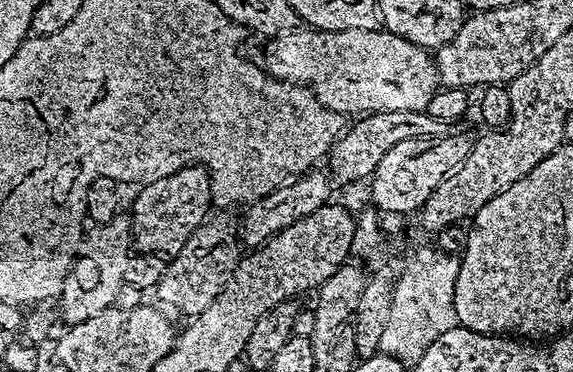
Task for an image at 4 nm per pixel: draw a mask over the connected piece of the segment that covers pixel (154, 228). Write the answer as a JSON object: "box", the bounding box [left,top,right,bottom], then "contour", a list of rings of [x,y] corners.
{"box":[131,165,213,257],"contour":[[[189,165],[175,172],[172,176],[166,176],[165,179],[157,179],[146,182],[139,191],[137,199],[131,205],[131,240],[134,248],[140,253],[146,253],[148,256],[166,256],[172,257],[181,251],[185,243],[193,235],[193,231],[202,226],[208,218],[208,211],[213,207],[211,176],[203,165]]]}

